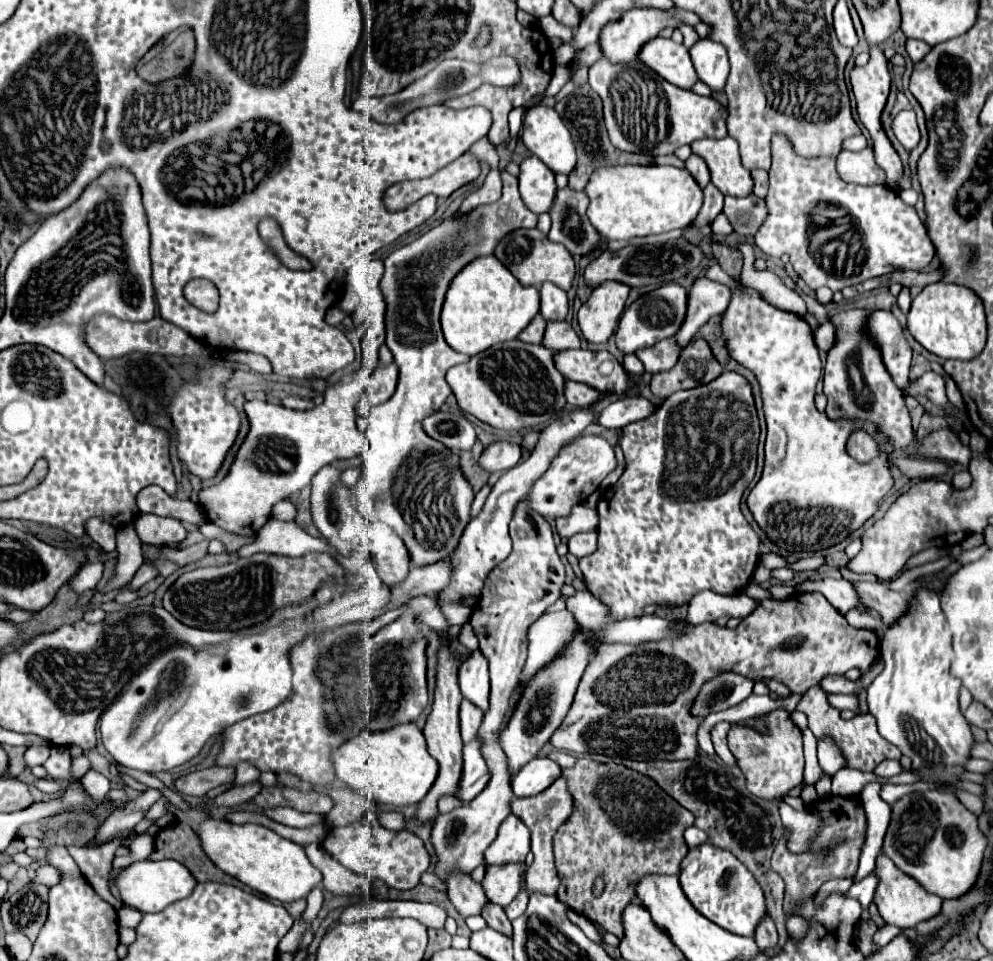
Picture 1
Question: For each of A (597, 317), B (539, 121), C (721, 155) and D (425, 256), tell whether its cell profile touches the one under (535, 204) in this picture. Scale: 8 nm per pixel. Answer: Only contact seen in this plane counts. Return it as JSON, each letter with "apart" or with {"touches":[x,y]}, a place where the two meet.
{"A":"apart","B":{"touches":[543,163]},"C":"apart","D":{"touches":[523,200]}}

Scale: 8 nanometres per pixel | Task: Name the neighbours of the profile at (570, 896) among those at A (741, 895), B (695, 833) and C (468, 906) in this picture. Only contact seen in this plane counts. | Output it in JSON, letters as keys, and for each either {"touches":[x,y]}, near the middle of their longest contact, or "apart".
{"A":{"touches":[681,861]},"B":{"touches":[683,836]},"C":"apart"}

